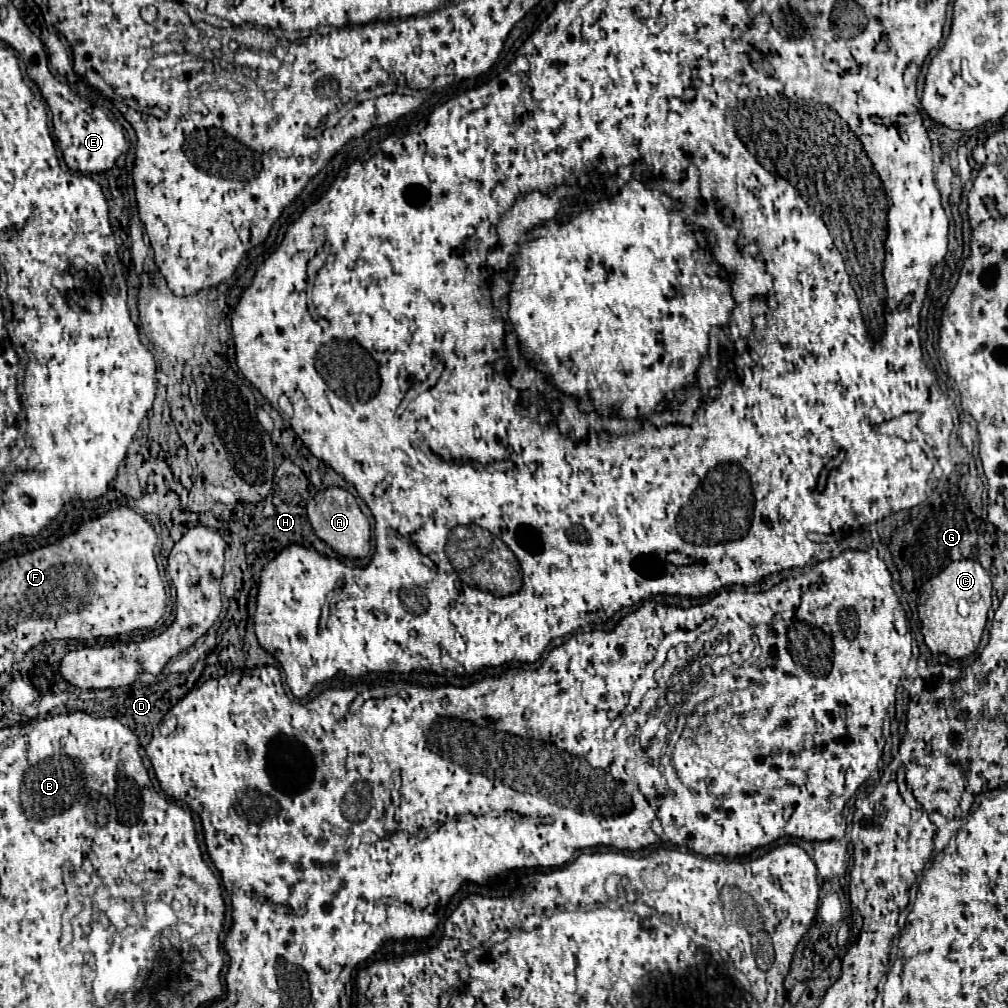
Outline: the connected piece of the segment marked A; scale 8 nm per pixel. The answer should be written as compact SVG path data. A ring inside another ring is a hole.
M327 487L319 491L309 503L307 503L307 515L309 521L325 543L329 543L339 555L343 557L365 557L369 553L369 539L371 539L371 525L369 519L363 515L357 499L351 491L343 487Z

